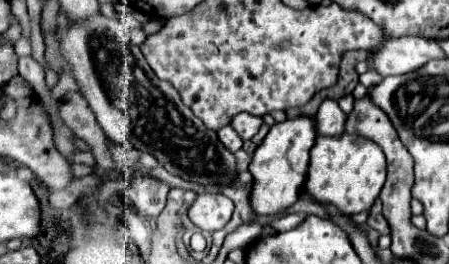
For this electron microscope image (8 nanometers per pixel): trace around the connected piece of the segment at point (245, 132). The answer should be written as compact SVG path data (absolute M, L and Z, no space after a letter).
M239 113L239 115L233 117L231 125L241 135L241 139L245 141L245 139L251 139L259 131L259 127L263 125L263 119L255 117L255 115L249 115L249 113Z

